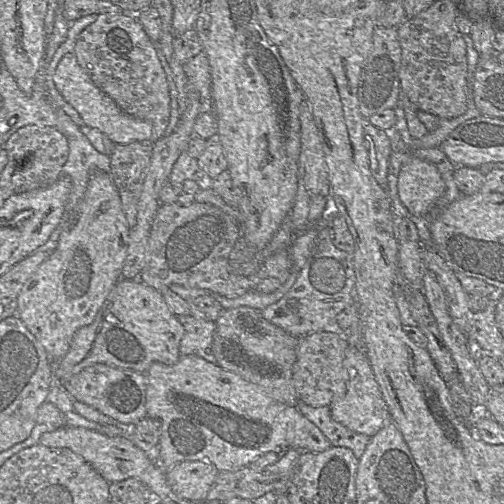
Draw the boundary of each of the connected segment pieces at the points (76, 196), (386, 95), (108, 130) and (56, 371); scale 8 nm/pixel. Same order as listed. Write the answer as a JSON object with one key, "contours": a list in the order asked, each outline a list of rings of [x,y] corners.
{"contours":[[[[56,108],[56,128],[68,141],[69,155],[63,166],[63,176],[70,178],[72,187],[66,203],[66,213],[83,198],[93,171],[110,173],[110,157],[99,153],[80,128],[61,109]]],[[[377,27],[373,33],[373,47],[362,69],[357,98],[362,116],[369,119],[373,114],[385,109],[395,108],[399,104],[401,89],[399,71],[402,50],[398,39],[397,27]]],[[[66,54],[58,63],[53,81],[63,98],[80,114],[88,127],[95,128],[109,137],[115,144],[149,142],[152,125],[123,112],[116,103],[103,93],[77,62],[76,55]]],[[[121,278],[106,297],[94,321],[75,332],[67,354],[53,366],[53,376],[63,385],[63,381],[94,364],[105,364],[139,373],[146,373],[154,362],[173,365],[181,357],[179,347],[183,336],[184,327],[171,312],[161,292],[142,283],[138,278]]]]}

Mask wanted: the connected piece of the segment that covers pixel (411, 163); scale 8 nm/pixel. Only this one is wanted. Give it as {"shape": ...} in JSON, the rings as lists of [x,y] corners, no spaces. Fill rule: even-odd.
{"shape":[[[411,157],[402,164],[398,196],[411,217],[425,216],[444,191],[444,181],[432,163]]]}

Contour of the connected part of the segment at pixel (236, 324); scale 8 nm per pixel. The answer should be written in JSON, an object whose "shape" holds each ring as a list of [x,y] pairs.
{"shape":[[[249,306],[222,310],[214,323],[212,352],[216,358],[216,364],[227,371],[235,373],[245,381],[259,386],[277,402],[296,407],[299,399],[293,385],[292,369],[296,361],[296,347],[299,338],[288,334],[280,327],[266,320],[261,310]]]}

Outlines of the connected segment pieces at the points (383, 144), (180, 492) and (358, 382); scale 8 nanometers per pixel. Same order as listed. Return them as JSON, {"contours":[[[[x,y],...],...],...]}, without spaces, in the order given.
{"contours":[[[[366,122],[364,125],[364,138],[369,152],[371,172],[378,184],[387,192],[388,166],[392,154],[389,131]]],[[[183,461],[169,469],[166,477],[176,496],[189,501],[204,501],[218,472],[208,462]]],[[[352,344],[345,351],[343,378],[346,393],[329,406],[332,419],[354,432],[374,436],[390,421],[390,415],[366,354]]]]}

